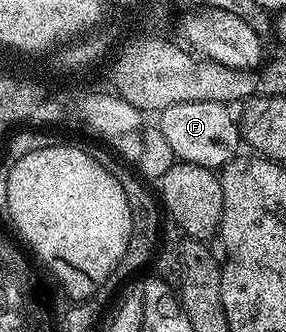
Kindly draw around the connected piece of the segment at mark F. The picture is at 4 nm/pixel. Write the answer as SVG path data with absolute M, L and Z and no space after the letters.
M222 101L177 103L158 114L157 127L161 135L165 135L169 147L173 147L178 160L197 163L206 169L219 171L223 166L235 160L241 149L239 126L233 113L231 117L227 109L230 108Z

